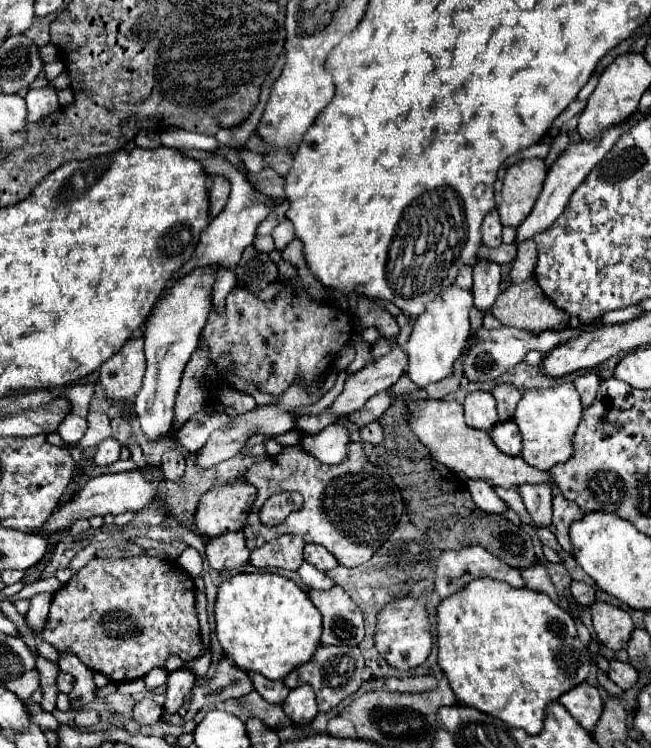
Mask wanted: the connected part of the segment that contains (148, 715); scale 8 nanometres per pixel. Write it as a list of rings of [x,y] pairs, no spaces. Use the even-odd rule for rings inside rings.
[[[144,698],[134,706],[134,720],[138,724],[154,724],[162,718],[162,706],[158,706],[152,698]]]

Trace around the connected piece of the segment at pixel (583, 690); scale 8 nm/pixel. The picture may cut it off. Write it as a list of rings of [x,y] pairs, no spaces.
[[[588,682],[572,688],[572,692],[566,692],[560,698],[560,704],[584,726],[584,730],[592,732],[596,722],[600,720],[604,702],[598,694],[598,690],[594,686],[590,686]]]

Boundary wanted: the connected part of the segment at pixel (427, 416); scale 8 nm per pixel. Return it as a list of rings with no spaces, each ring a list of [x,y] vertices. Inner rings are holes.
[[[404,400],[408,406],[408,418],[412,424],[412,430],[422,440],[422,444],[430,450],[432,458],[450,468],[452,472],[464,472],[468,478],[482,478],[490,486],[502,486],[502,488],[518,488],[522,484],[552,484],[550,472],[542,472],[538,468],[532,468],[528,462],[520,460],[520,456],[508,456],[500,452],[490,434],[484,430],[470,428],[464,422],[464,410],[462,404],[456,400],[420,400],[410,402]]]

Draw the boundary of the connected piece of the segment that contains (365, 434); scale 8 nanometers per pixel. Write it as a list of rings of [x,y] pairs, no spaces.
[[[372,422],[372,424],[364,426],[364,428],[360,428],[360,436],[362,436],[364,442],[376,444],[376,446],[382,444],[382,440],[384,440],[384,432],[382,432],[380,422]]]

